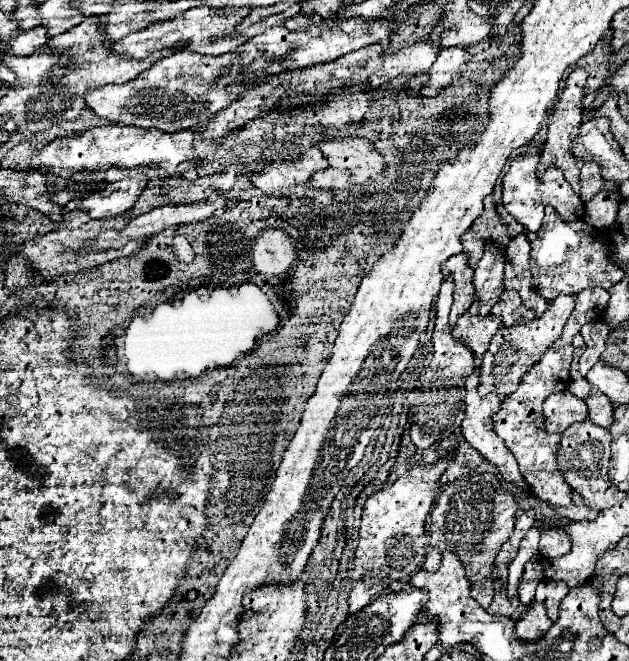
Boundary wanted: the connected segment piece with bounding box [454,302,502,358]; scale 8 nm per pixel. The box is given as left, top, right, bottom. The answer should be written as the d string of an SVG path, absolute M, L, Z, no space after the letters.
M480 302L472 304L468 312L464 312L456 326L454 326L454 334L458 340L466 342L470 346L470 350L474 352L474 356L484 356L488 342L492 340L492 336L496 334L496 330L502 326L502 318L494 316L494 314L480 314Z

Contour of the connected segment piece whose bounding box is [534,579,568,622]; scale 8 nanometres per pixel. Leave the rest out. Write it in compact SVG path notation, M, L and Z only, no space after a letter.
M544 579L537 586L534 601L544 604L548 618L556 622L559 617L560 598L566 596L566 592L568 592L566 584Z

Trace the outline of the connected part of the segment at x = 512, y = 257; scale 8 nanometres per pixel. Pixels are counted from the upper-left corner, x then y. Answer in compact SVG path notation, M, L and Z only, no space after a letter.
M526 234L512 236L506 246L506 270L504 270L504 288L506 290L518 290L524 304L540 316L548 300L542 300L542 296L534 290L532 274L530 274L530 240Z

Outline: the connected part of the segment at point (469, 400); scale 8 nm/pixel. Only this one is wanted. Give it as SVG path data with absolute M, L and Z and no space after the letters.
M476 366L476 370L474 370L470 376L464 378L464 388L466 388L466 400L464 400L464 402L466 402L466 410L464 410L464 420L462 420L462 434L464 434L466 442L468 442L474 450L478 450L490 464L494 464L494 466L498 468L498 472L500 472L508 482L512 482L512 484L516 484L516 486L522 484L522 488L526 490L528 484L522 480L522 476L520 476L520 472L518 472L518 468L516 468L516 458L514 458L512 452L506 448L504 440L498 438L498 434L492 430L492 414L494 414L494 410L498 410L500 398L498 398L494 392L486 394L486 396L480 396L480 394L478 394L478 386L480 386L480 370L478 370L478 366Z

